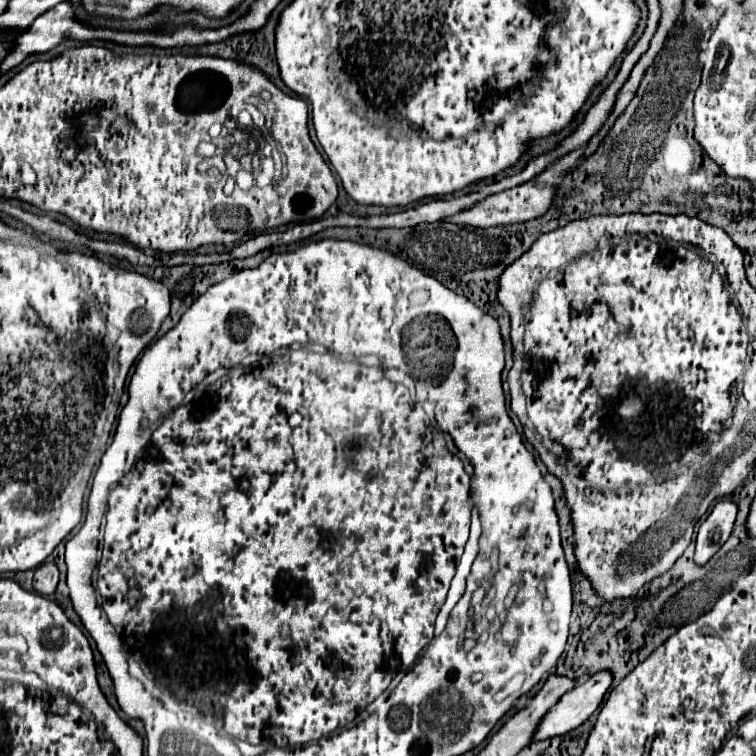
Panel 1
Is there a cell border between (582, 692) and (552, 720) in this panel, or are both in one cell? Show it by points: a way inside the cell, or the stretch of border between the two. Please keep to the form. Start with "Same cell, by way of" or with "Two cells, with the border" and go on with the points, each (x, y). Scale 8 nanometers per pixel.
Same cell, by way of (568, 709)

